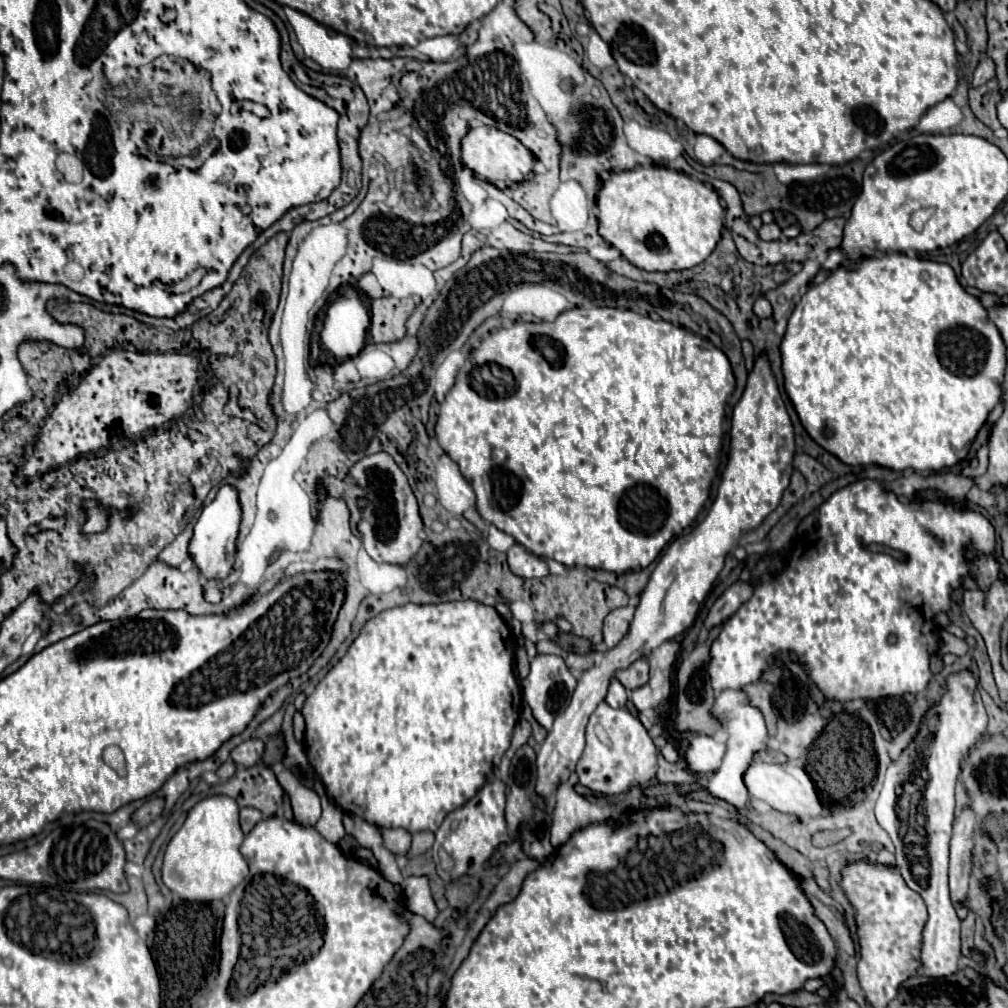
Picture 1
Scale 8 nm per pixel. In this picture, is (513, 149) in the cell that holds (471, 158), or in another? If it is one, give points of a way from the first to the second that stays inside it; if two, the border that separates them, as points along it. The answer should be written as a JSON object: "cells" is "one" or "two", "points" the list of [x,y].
{"cells":"one","points":[[472,159]]}

